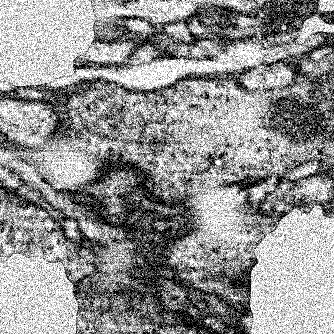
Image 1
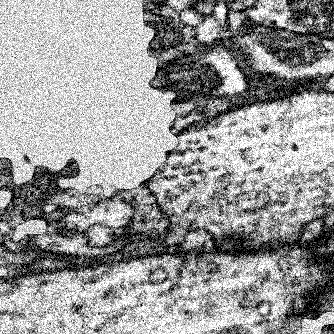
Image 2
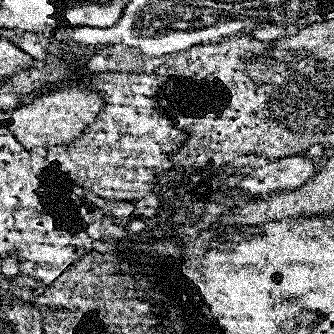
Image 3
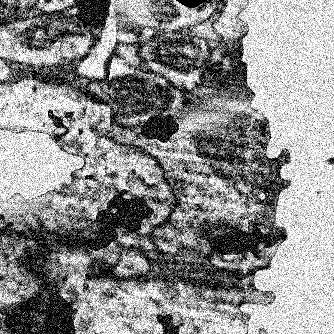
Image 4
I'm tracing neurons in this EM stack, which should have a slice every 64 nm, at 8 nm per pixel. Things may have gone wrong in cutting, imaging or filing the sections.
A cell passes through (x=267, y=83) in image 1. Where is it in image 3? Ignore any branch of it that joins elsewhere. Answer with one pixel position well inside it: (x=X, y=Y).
(x=270, y=34)

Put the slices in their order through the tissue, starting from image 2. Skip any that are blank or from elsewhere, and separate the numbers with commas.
2, 4, 3, 1

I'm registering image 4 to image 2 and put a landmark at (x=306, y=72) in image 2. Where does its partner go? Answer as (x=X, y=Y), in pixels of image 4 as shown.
(x=23, y=58)

